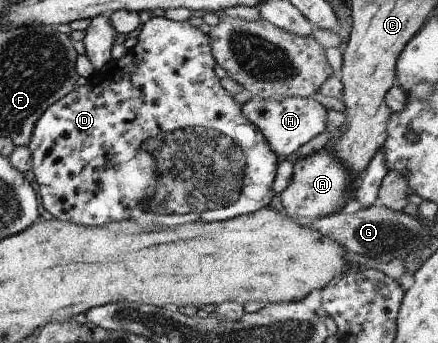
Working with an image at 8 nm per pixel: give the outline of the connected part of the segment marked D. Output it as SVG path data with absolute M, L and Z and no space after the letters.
M164 16L151 17L138 29L136 44L128 54L119 60L110 59L106 65L91 75L86 84L69 91L64 97L52 103L35 121L27 148L30 151L30 169L35 177L36 192L40 195L43 210L48 211L53 218L65 222L81 226L100 226L126 219L132 219L142 225L224 221L266 208L275 194L272 191L272 182L278 158L270 151L262 133L242 115L239 105L220 85L218 77L214 74L215 61L210 53L207 35L188 22L175 22Z

